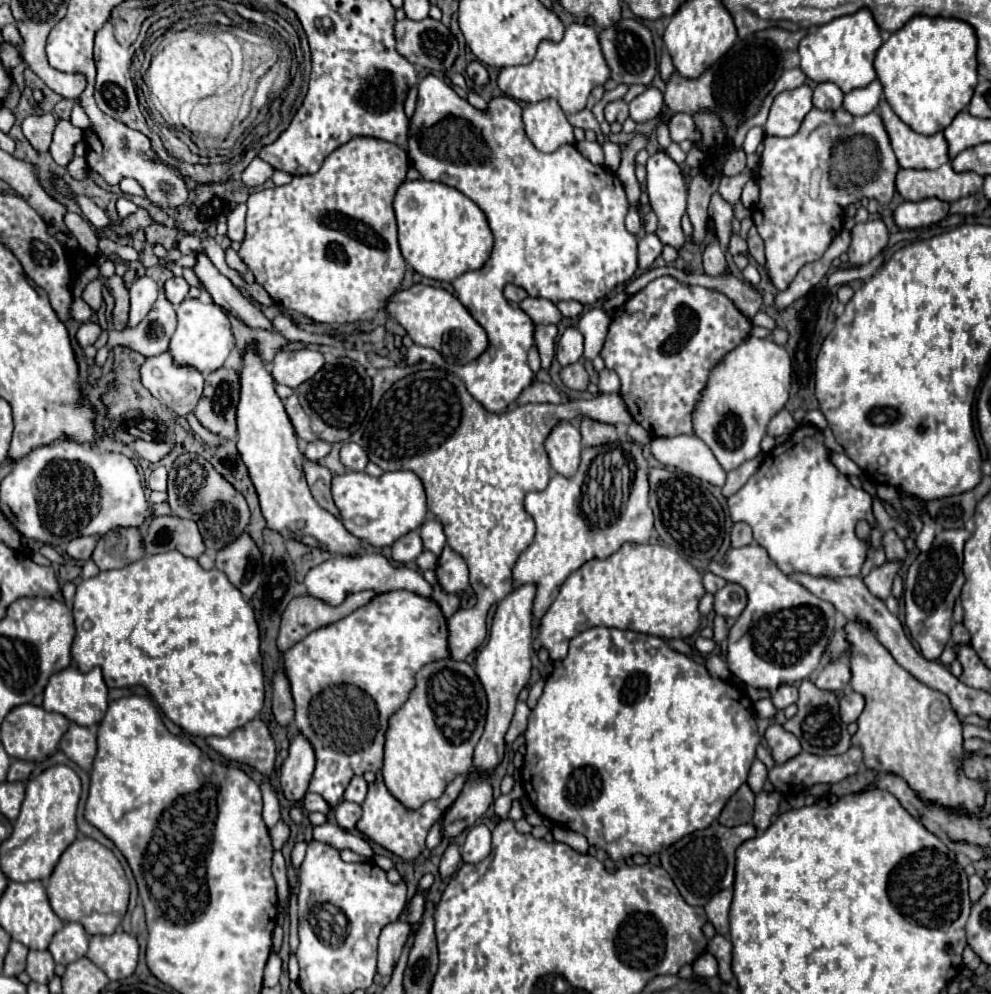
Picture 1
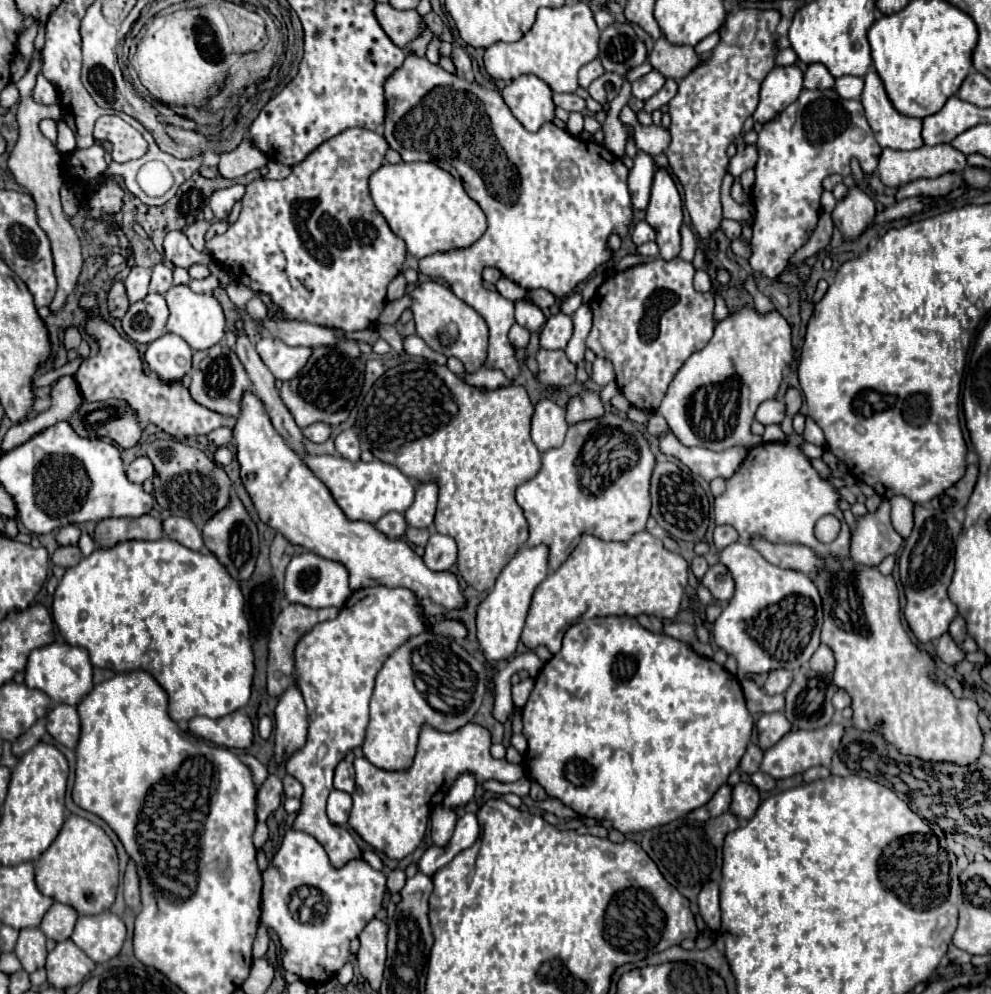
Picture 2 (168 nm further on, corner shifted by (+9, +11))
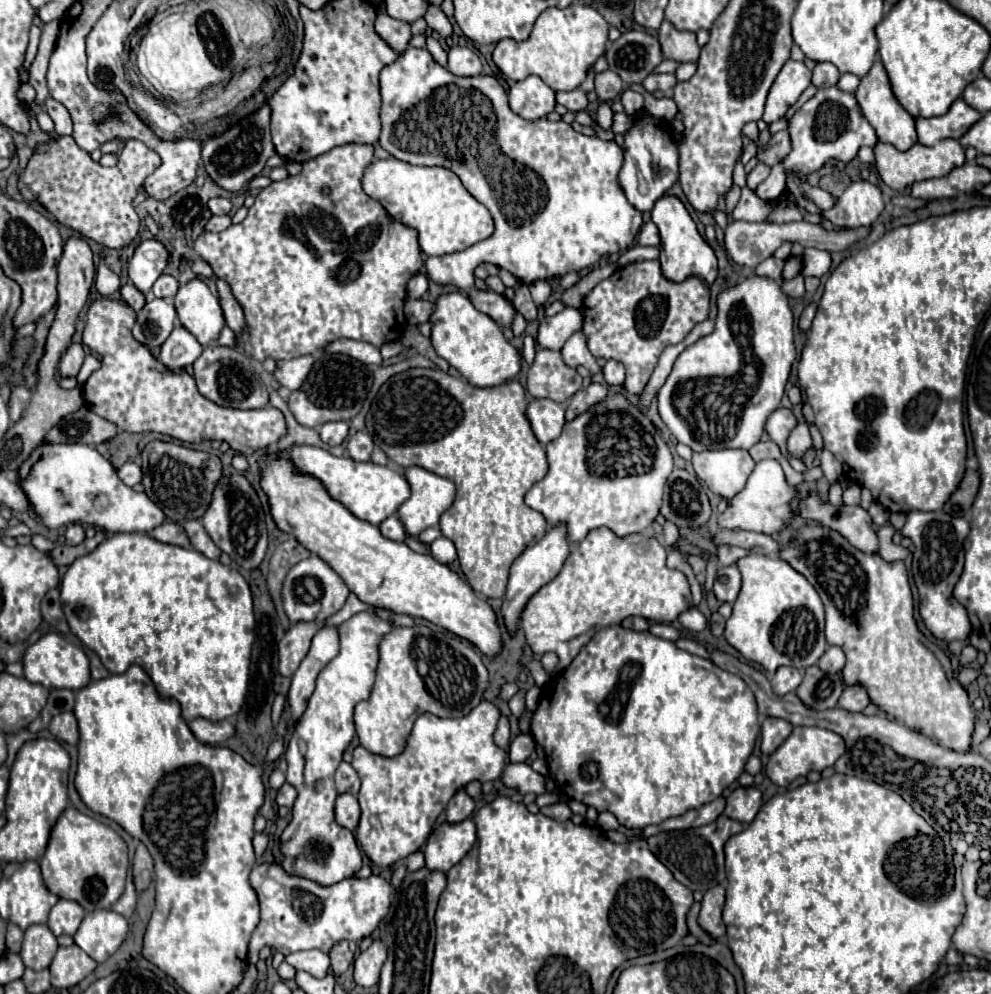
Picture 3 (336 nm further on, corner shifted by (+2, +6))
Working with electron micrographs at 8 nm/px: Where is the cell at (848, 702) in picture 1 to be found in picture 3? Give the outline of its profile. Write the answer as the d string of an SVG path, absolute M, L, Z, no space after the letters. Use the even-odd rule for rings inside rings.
M846 686L838 702L838 706L848 712L862 712L868 704L870 704L870 698L862 686Z

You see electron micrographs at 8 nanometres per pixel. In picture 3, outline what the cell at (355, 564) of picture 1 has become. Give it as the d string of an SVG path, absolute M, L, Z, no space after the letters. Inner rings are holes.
M312 554L306 560L300 560L296 566L292 566L292 570L288 572L286 580L284 580L284 588L282 588L282 598L284 598L284 610L286 616L290 618L290 622L324 622L328 616L336 614L344 602L348 600L350 590L344 584L344 580L316 554Z

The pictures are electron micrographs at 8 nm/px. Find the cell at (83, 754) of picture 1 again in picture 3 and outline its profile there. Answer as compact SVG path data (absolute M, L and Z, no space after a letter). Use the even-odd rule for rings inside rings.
M64 712L64 714L54 716L48 730L56 738L60 738L72 746L78 744L78 726L76 726L76 716L72 712Z

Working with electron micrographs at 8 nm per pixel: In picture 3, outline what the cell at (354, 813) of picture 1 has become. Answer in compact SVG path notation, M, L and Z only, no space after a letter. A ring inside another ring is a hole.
M340 794L334 806L334 814L336 814L336 822L348 830L356 830L358 820L360 820L360 806L356 796L352 794Z

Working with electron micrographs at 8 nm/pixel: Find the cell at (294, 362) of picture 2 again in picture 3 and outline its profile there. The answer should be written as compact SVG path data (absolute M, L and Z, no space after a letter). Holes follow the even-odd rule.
M310 354L292 358L292 360L280 360L274 376L282 386L286 386L290 390L298 390L302 386L304 378L308 376L308 372L312 370L312 364L314 364L314 358Z

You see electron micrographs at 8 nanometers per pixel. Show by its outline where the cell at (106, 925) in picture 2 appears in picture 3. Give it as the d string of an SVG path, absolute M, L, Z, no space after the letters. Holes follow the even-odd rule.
M114 910L88 912L74 934L74 942L96 962L106 962L126 940L128 922Z

